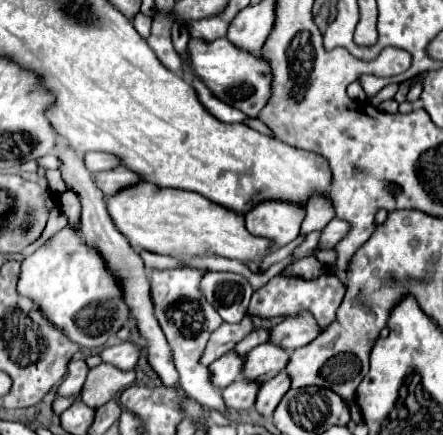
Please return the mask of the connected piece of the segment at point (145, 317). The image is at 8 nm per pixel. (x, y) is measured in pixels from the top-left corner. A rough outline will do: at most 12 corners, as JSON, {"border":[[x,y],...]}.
{"border":[[69,146],[63,178],[81,198],[81,232],[119,274],[165,386],[179,386],[171,348],[153,316],[143,260],[119,234],[105,194]]}

